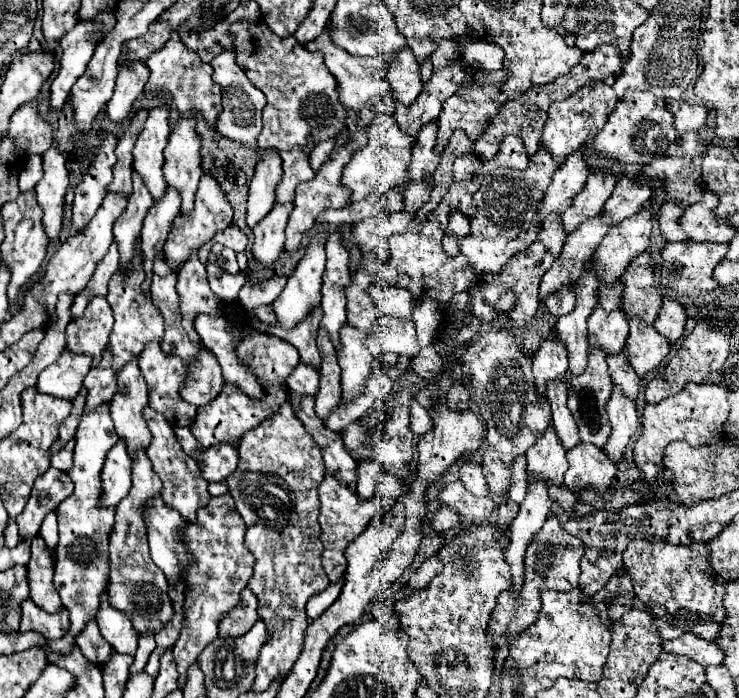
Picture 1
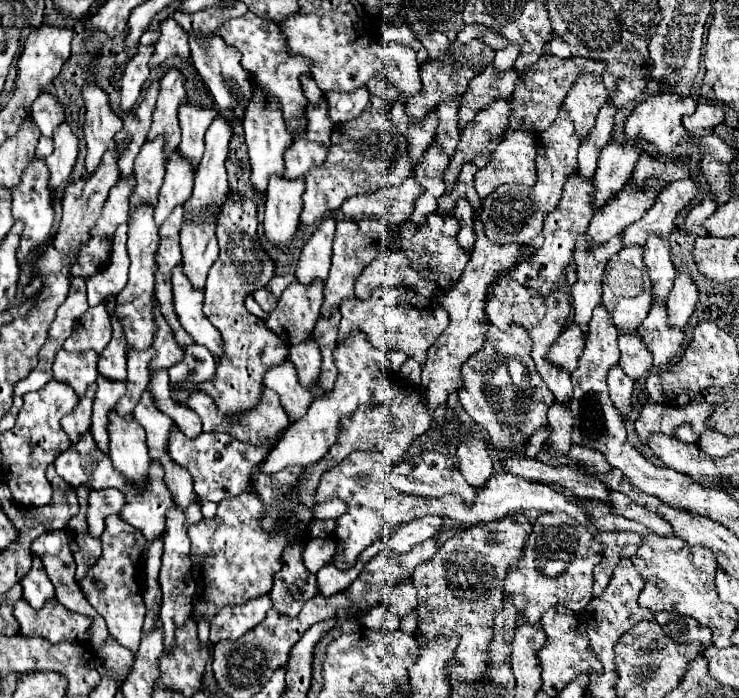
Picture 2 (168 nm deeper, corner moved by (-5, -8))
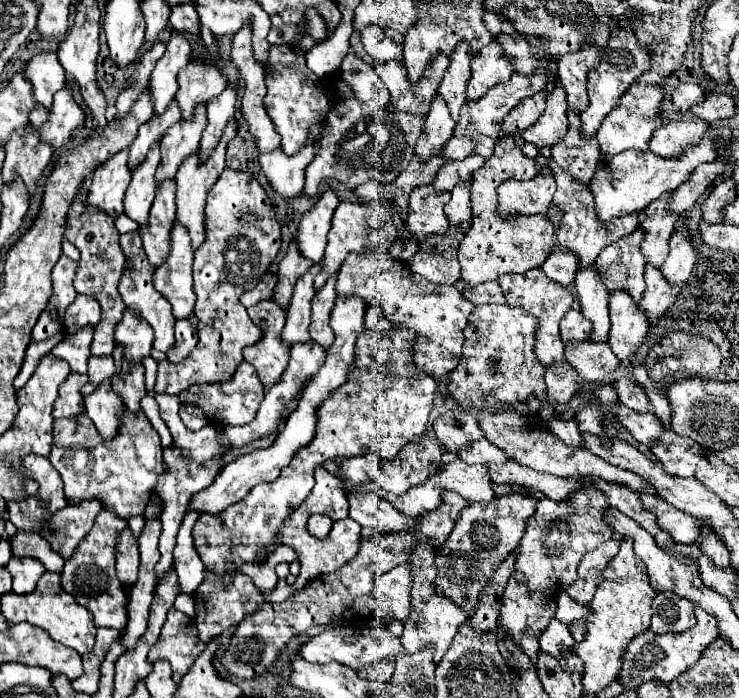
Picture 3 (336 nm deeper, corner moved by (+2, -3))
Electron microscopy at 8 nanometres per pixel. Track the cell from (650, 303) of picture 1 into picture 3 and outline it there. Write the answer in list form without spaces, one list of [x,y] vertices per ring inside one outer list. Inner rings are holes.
[[[667,193],[667,195],[663,195],[661,199],[657,199],[655,203],[651,203],[651,205],[645,209],[645,219],[643,219],[643,223],[641,223],[641,227],[645,229],[645,239],[643,239],[643,245],[641,245],[641,253],[645,255],[647,263],[653,263],[655,267],[661,267],[661,265],[663,265],[663,259],[665,259],[667,253],[669,253],[669,237],[671,237],[671,233],[673,233],[673,223],[675,223],[677,217],[679,217],[677,213],[669,211],[669,207],[667,207],[669,197],[671,197],[671,193]]]

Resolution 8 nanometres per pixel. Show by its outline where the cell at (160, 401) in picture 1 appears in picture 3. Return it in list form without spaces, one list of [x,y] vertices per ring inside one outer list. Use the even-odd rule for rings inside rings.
[[[133,231],[133,233],[127,233],[127,235],[121,235],[121,241],[119,241],[121,249],[123,249],[123,255],[125,255],[125,261],[131,265],[131,267],[125,267],[123,271],[123,277],[119,281],[119,293],[125,301],[127,307],[131,307],[141,319],[145,319],[151,329],[153,329],[153,335],[155,335],[155,341],[153,341],[153,347],[159,349],[159,351],[169,351],[175,343],[175,335],[173,335],[173,323],[175,323],[175,317],[171,313],[171,305],[167,303],[167,299],[163,299],[163,295],[159,295],[155,291],[155,287],[151,287],[151,271],[155,269],[149,261],[147,261],[147,255],[143,251],[143,245],[141,245],[141,239],[139,239],[139,233]]]

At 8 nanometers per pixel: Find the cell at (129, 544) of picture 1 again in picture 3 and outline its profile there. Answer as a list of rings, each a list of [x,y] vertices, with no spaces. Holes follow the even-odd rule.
[[[105,379],[91,395],[83,397],[83,403],[85,403],[85,413],[91,417],[97,431],[105,439],[111,439],[111,435],[115,435],[119,427],[117,411],[125,407],[123,399],[119,399],[119,395],[111,389],[111,383]]]

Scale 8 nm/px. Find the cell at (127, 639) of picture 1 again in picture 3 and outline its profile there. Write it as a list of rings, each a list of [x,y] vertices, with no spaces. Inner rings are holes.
[[[99,511],[93,529],[89,535],[79,543],[75,555],[65,563],[61,573],[61,585],[67,593],[75,597],[79,605],[85,605],[91,615],[95,627],[111,627],[123,631],[127,625],[127,609],[125,609],[125,595],[121,581],[115,575],[115,539],[127,527],[125,519],[119,519],[111,511]]]

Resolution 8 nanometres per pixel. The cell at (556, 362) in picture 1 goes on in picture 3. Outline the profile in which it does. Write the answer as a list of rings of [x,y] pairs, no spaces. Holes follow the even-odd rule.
[[[571,309],[563,319],[561,319],[561,339],[567,341],[587,341],[591,337],[591,323],[581,315],[581,311]]]

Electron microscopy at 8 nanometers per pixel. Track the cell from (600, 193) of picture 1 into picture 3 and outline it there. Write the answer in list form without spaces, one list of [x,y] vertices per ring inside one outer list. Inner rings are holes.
[[[633,83],[597,131],[601,151],[607,155],[615,155],[625,149],[649,149],[649,141],[651,141],[653,131],[663,125],[663,115],[661,115],[663,101],[665,101],[665,87],[663,85]]]

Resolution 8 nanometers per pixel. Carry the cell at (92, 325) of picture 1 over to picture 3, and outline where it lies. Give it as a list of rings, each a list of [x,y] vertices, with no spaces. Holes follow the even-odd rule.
[[[77,295],[71,307],[67,307],[63,323],[65,323],[67,333],[75,333],[77,329],[85,325],[97,325],[99,317],[101,317],[99,303],[87,295]]]

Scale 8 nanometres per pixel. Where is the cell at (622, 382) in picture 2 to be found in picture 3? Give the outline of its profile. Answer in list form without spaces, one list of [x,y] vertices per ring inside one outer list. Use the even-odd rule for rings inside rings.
[[[595,341],[565,343],[565,361],[569,361],[587,383],[603,381],[619,367],[619,359],[611,351],[609,343]]]

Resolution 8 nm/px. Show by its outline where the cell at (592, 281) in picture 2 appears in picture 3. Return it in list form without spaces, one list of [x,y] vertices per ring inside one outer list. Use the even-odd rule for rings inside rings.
[[[521,141],[519,143],[521,149],[527,153],[527,157],[537,157],[537,155],[543,155],[547,157],[553,173],[555,173],[555,183],[557,183],[557,191],[555,191],[555,197],[553,197],[553,205],[561,207],[561,225],[557,229],[557,243],[569,251],[573,251],[577,257],[579,257],[579,263],[581,267],[589,267],[595,263],[597,255],[601,253],[603,247],[607,247],[607,243],[613,243],[617,239],[621,239],[623,235],[635,231],[635,227],[639,225],[639,213],[631,213],[631,215],[623,215],[623,217],[615,217],[611,221],[601,221],[595,213],[595,199],[593,199],[593,193],[589,189],[589,185],[581,185],[571,173],[567,175],[567,171],[563,171],[551,157],[551,151],[549,147],[543,147],[543,149],[537,149],[535,145],[527,143],[527,141]]]

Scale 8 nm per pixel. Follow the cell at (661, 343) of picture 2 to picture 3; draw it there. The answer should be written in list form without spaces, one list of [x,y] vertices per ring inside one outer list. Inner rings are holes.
[[[647,263],[645,267],[645,291],[643,291],[643,299],[641,299],[641,309],[647,313],[647,319],[651,323],[657,323],[661,319],[661,315],[673,305],[679,287],[669,285],[667,279],[663,277],[661,269],[653,267],[651,263]]]

